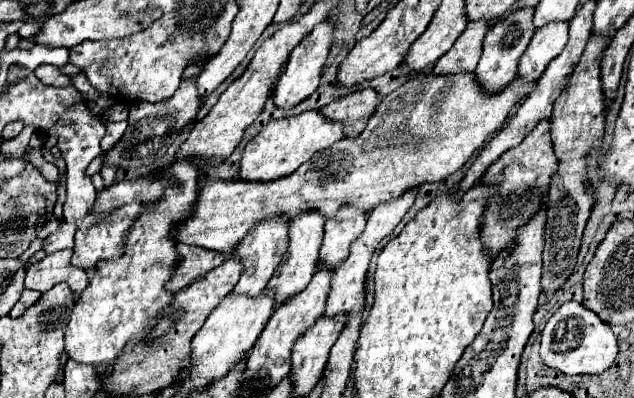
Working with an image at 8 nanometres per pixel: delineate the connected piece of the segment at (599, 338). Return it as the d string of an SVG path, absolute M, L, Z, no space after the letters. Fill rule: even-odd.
M576 301L560 305L560 309L548 319L542 331L542 341L540 341L542 361L548 367L566 375L602 373L614 363L616 353L618 353L618 343L610 325L604 323L594 311L586 309L582 303Z

